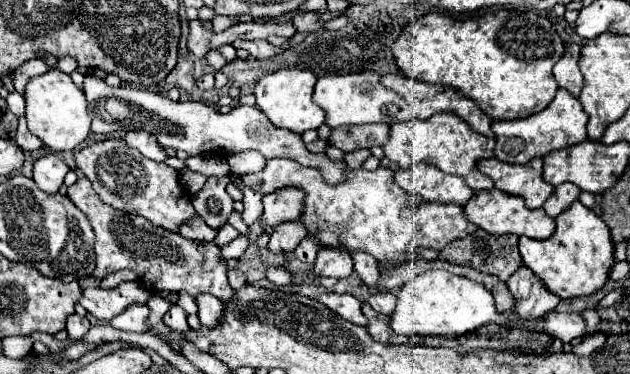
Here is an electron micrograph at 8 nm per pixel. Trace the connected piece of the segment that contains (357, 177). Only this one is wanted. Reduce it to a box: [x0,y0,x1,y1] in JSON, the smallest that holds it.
[240,158,478,263]

